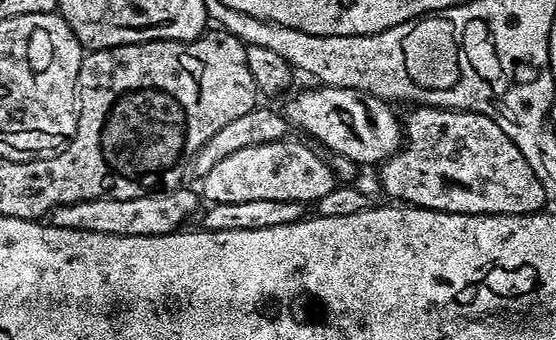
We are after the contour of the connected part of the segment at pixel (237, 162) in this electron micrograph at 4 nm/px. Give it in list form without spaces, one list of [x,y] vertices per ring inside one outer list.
[[[286,139],[275,143],[263,143],[259,147],[243,147],[243,151],[235,151],[235,155],[227,155],[219,163],[215,163],[212,171],[204,177],[206,202],[212,203],[247,203],[247,199],[283,199],[284,201],[300,201],[315,203],[327,195],[327,191],[335,188],[335,178],[328,160],[316,153],[316,148],[308,149],[306,142]]]

